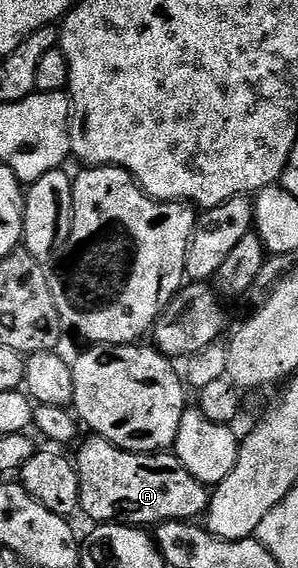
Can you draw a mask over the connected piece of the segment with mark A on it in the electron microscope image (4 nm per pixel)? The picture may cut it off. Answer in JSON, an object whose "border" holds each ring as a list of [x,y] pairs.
{"border":[[[94,435],[88,436],[88,441],[79,449],[79,454],[74,454],[75,470],[79,473],[79,482],[81,483],[81,499],[79,500],[79,508],[82,516],[87,516],[91,523],[126,523],[136,527],[155,527],[165,521],[191,521],[198,515],[206,514],[207,503],[209,500],[208,486],[202,485],[197,479],[193,479],[193,475],[189,475],[189,471],[185,471],[185,467],[181,467],[181,463],[176,459],[174,452],[164,451],[162,453],[130,453],[124,449],[118,449],[113,443],[109,443],[103,437]]]}

